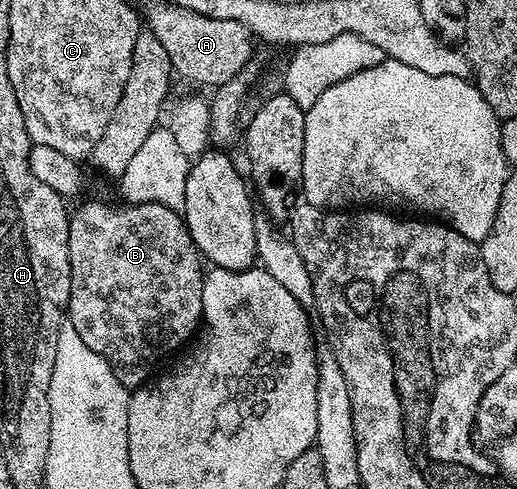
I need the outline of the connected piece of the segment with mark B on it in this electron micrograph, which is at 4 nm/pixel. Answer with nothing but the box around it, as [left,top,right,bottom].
[66,203,205,389]

